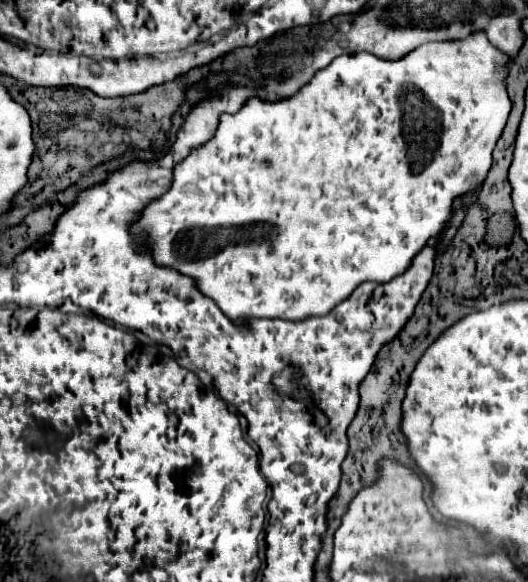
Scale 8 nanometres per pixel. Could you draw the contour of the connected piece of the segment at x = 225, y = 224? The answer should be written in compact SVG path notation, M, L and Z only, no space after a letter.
M477 31L471 37L459 41L425 43L397 61L385 61L369 53L341 55L323 69L323 77L313 77L291 97L283 97L279 101L263 101L253 97L245 101L245 105L235 115L223 113L219 117L215 135L197 149L191 149L191 153L179 165L175 165L169 191L163 197L157 197L157 201L147 203L143 211L139 211L137 221L129 229L133 233L133 241L143 243L143 251L151 253L155 265L173 267L175 271L191 277L195 285L199 285L199 291L215 299L219 309L223 309L223 313L231 321L243 321L243 325L249 325L249 319L303 321L309 317L323 317L335 305L345 301L361 283L385 283L383 279L389 279L393 267L395 277L403 275L403 271L411 267L413 257L423 247L427 247L432 237L441 235L442 241L437 243L437 255L445 253L467 213L465 207L455 209L453 203L455 199L481 189L493 163L491 151L499 141L511 111L511 101L505 85L511 57L493 47L483 31Z

